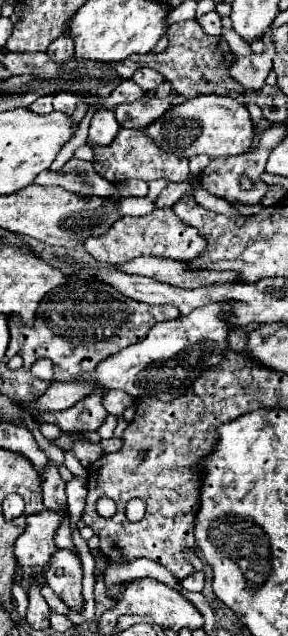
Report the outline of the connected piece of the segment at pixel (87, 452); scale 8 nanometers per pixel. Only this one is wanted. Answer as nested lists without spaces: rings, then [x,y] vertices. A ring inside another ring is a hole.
[[[78,439],[72,447],[72,453],[78,457],[78,461],[84,465],[84,467],[90,467],[100,455],[102,455],[102,447],[98,443],[86,443],[84,439]]]

